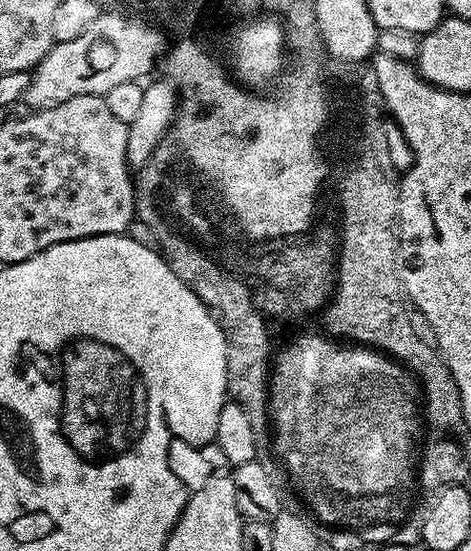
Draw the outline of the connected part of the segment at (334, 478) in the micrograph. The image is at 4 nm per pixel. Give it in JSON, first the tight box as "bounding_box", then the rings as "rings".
{"bounding_box":[269,336,425,491],"rings":[[[299,336],[295,344],[281,349],[280,352],[278,349],[274,353],[273,363],[269,368],[271,383],[269,416],[274,424],[273,448],[274,451],[279,451],[278,463],[291,464],[295,472],[307,472],[307,476],[315,476],[315,480],[323,480],[323,484],[335,484],[335,488],[343,488],[344,491],[371,491],[391,488],[392,484],[403,483],[407,476],[417,472],[417,461],[421,456],[421,441],[425,436],[425,424],[421,419],[421,388],[416,377],[404,365],[378,350],[372,350],[366,346],[344,346],[334,339],[326,339],[322,340],[319,336]]]}

